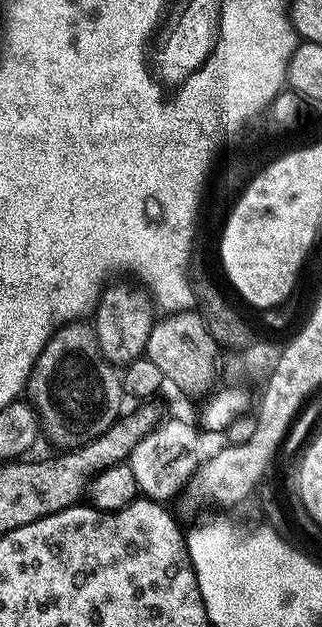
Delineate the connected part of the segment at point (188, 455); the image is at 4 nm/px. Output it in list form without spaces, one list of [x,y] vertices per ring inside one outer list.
[[[180,418],[161,421],[145,438],[138,440],[138,448],[129,456],[127,466],[134,472],[136,489],[145,498],[161,504],[171,503],[171,498],[184,490],[188,482],[200,468],[202,453],[200,454],[201,431],[183,422]]]

